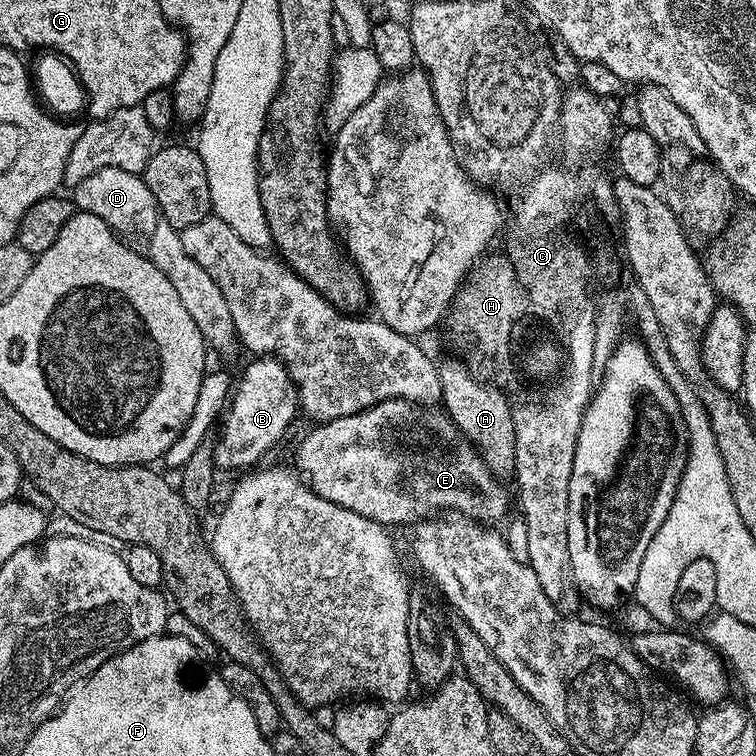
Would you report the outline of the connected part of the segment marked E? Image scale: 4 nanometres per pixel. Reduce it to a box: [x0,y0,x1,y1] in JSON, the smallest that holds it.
[294,400,508,526]

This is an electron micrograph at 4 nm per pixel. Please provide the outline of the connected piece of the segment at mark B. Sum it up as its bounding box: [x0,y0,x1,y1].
[216,355,298,470]

